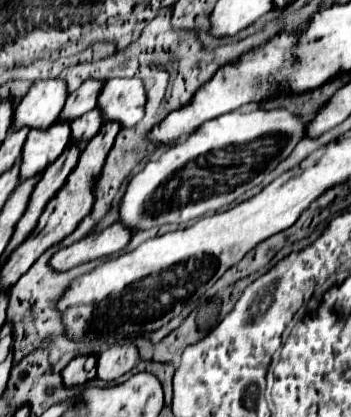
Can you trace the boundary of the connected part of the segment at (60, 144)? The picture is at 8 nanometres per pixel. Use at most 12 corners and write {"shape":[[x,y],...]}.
{"shape":[[69,122],[31,130],[19,180],[53,164],[69,144]]}

